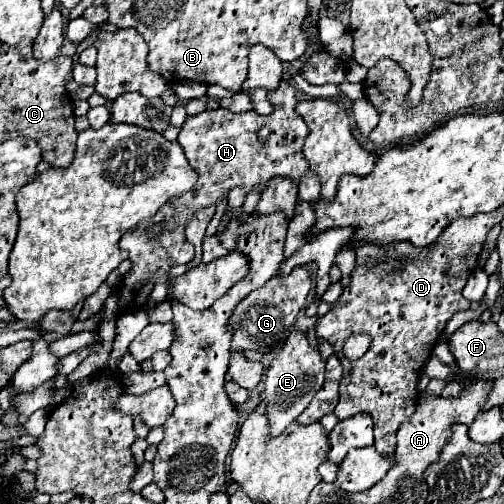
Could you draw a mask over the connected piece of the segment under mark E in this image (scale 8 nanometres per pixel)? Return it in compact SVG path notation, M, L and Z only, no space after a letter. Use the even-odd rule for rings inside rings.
M290 332L286 346L272 360L270 368L264 372L264 390L260 392L260 402L266 400L266 416L270 422L270 436L278 436L290 422L294 422L304 408L314 398L316 390L324 384L324 360L320 360L318 350L310 348L302 332Z

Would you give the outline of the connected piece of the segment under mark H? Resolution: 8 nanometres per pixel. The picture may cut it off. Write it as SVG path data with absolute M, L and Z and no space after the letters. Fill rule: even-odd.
M280 80L280 86L268 92L268 102L274 106L274 112L268 116L260 116L254 110L236 114L226 108L186 116L178 134L178 142L184 148L190 166L200 174L200 182L192 188L192 192L176 198L176 202L168 202L168 206L158 210L156 218L152 218L152 224L166 222L160 238L144 238L144 222L120 238L120 248L130 252L128 260L132 262L132 268L122 276L122 280L118 280L114 288L118 296L116 318L124 312L144 310L156 280L168 274L172 266L188 264L192 260L194 246L186 240L184 230L188 218L198 210L216 206L232 188L244 188L246 192L252 192L260 186L260 190L266 190L266 182L276 176L288 178L294 184L300 184L300 180L306 176L308 162L304 162L302 144L310 130L296 112L296 88L290 86L290 82Z

